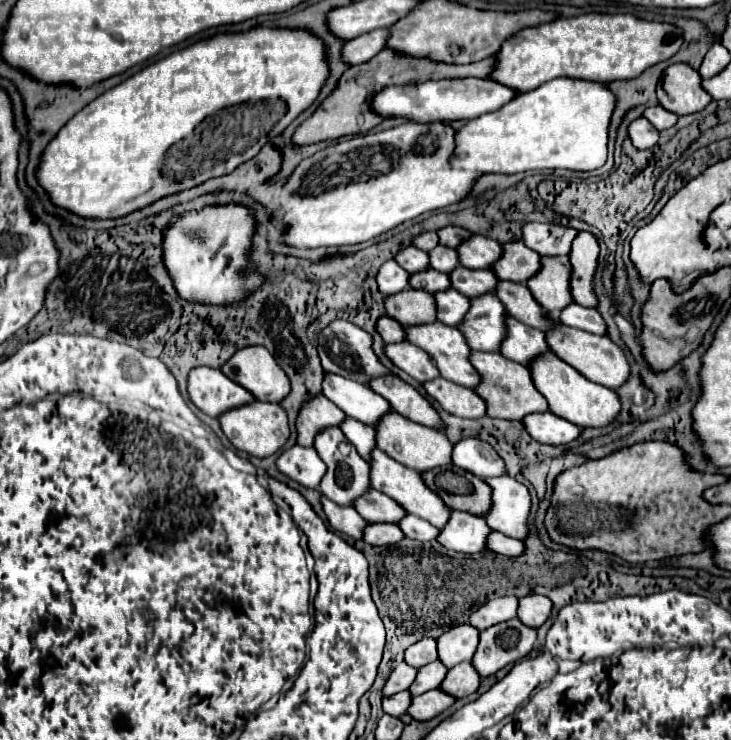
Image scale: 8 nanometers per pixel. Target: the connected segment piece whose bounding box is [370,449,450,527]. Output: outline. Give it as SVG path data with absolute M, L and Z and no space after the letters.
M374 449L370 453L370 487L380 491L380 493L386 493L388 497L392 497L400 507L404 507L404 511L412 513L412 515L418 515L420 519L426 519L430 521L434 527L442 527L446 521L448 521L448 507L442 503L442 499L438 499L438 495L434 495L434 491L430 491L420 473L414 471L414 469L408 469L404 465L400 465L398 461L394 461L392 457L388 457L384 451L380 449Z

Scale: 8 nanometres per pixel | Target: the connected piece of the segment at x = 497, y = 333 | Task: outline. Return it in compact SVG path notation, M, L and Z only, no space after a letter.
M480 295L478 299L470 299L470 311L466 313L466 319L462 319L462 323L458 325L464 339L468 341L468 347L472 351L498 351L506 335L504 315L506 315L506 309L502 307L496 295Z

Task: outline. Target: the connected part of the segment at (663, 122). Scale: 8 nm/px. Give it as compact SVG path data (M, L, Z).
M656 105L656 107L646 107L642 115L644 115L658 131L664 131L664 129L672 127L672 125L676 123L676 119L678 119L678 115L666 111L666 109L660 107L660 105Z

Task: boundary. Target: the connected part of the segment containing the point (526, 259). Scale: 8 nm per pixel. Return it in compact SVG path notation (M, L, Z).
M522 241L504 243L502 245L502 259L490 267L498 279L526 283L532 275L540 271L540 255L536 251L530 251Z

